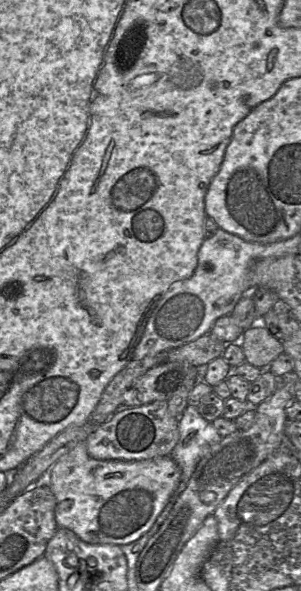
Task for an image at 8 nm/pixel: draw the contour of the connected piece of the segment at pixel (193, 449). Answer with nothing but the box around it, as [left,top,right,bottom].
[170,405,222,494]

